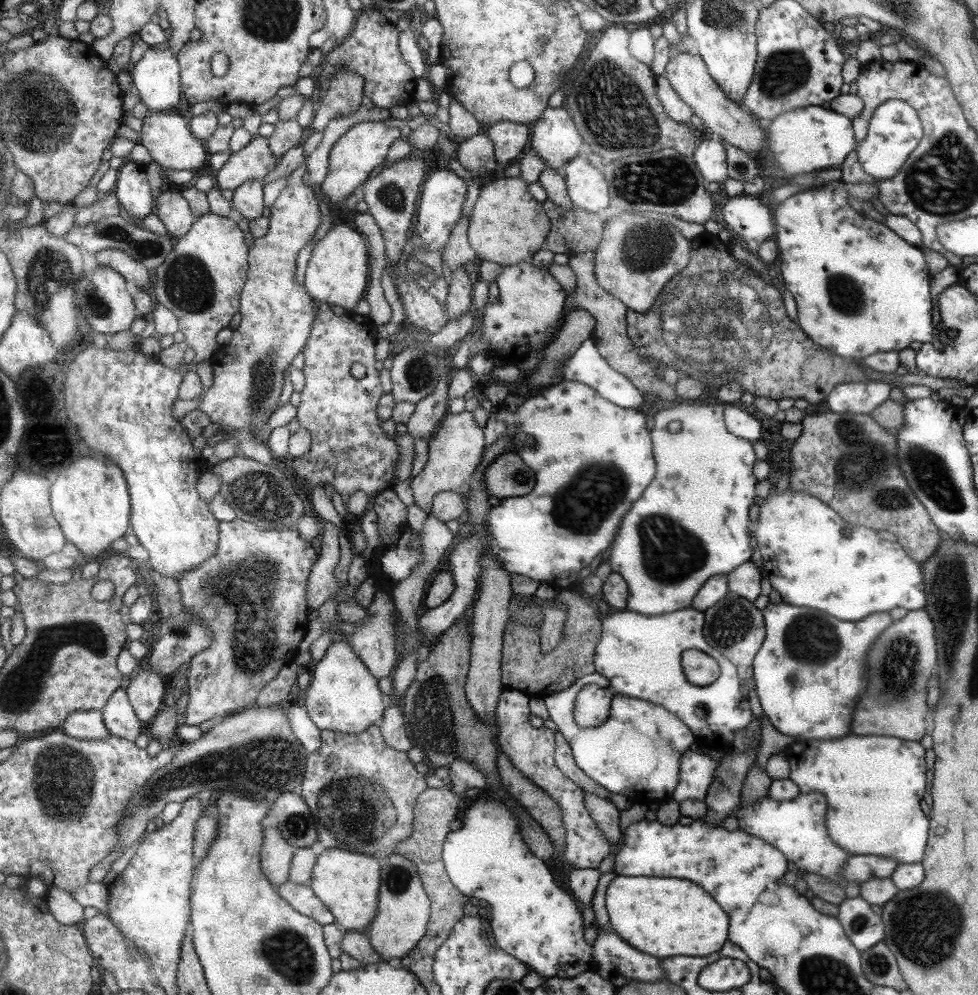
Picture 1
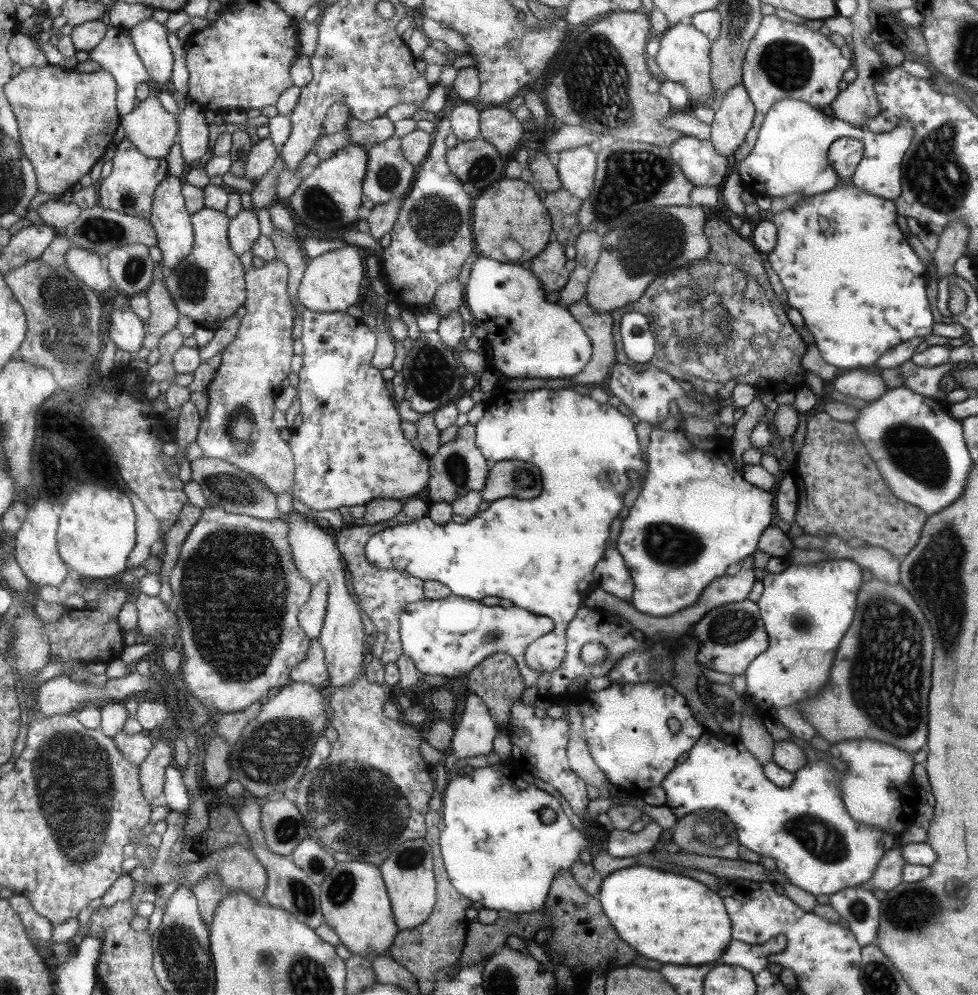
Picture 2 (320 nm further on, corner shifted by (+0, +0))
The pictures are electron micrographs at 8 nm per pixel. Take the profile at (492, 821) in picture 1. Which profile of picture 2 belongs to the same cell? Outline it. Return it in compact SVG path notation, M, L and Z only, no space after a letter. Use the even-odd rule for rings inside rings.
M506 763L474 768L470 774L448 779L442 792L442 805L443 827L439 846L447 874L455 890L478 907L507 910L515 914L540 910L555 875L560 870L570 872L579 858L579 852L593 850L591 838L573 827L557 799L535 785L525 783L520 779L518 770L511 769Z

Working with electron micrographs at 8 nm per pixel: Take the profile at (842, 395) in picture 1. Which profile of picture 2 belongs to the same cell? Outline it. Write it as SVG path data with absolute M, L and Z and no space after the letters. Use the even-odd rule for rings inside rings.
M849 370L834 378L833 386L837 392L845 396L860 398L867 402L877 400L887 389L880 374L877 376L865 370Z

